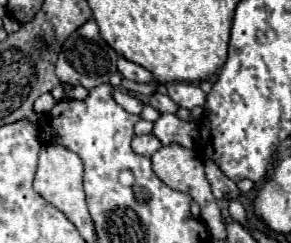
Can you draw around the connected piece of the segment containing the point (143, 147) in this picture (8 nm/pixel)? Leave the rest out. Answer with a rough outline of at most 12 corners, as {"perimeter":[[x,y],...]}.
{"perimeter":[[152,134],[136,136],[132,140],[134,152],[152,156],[160,140]]}

